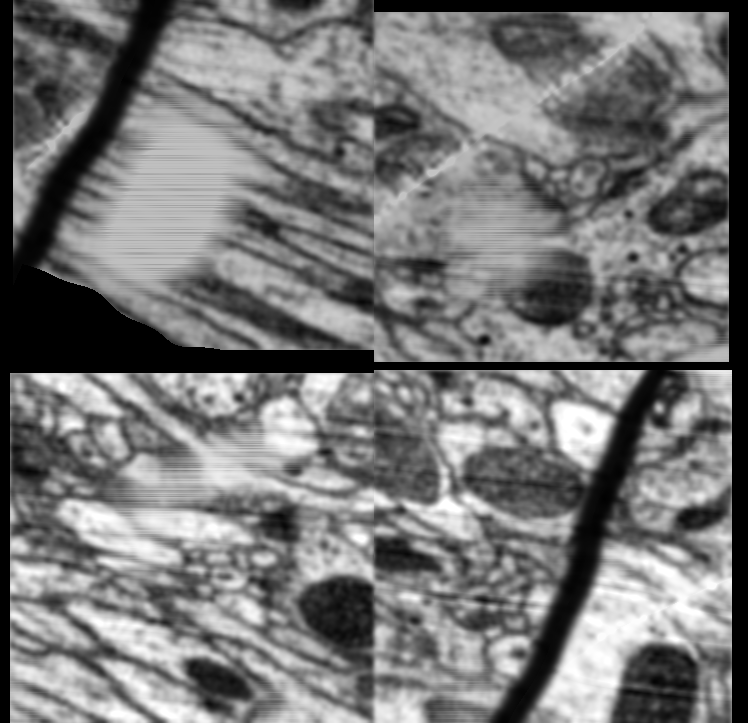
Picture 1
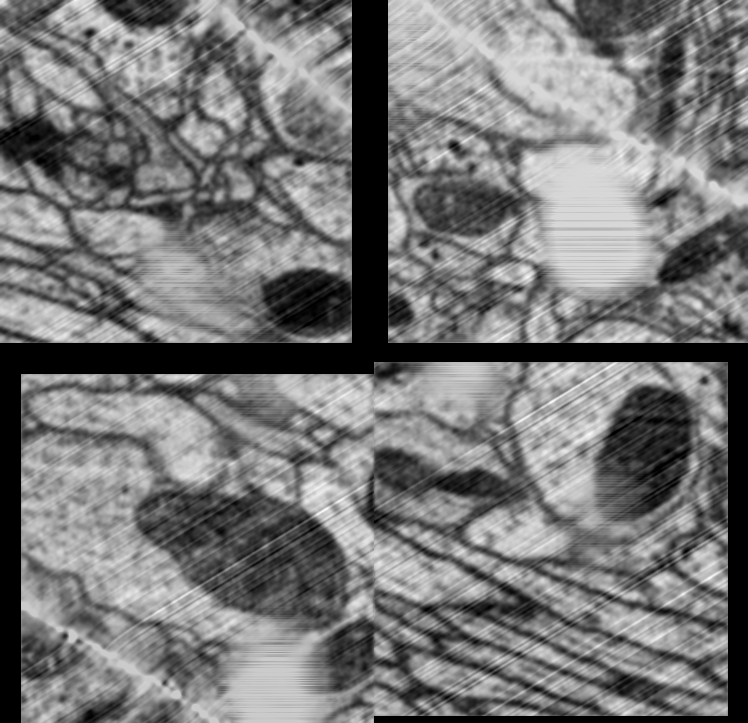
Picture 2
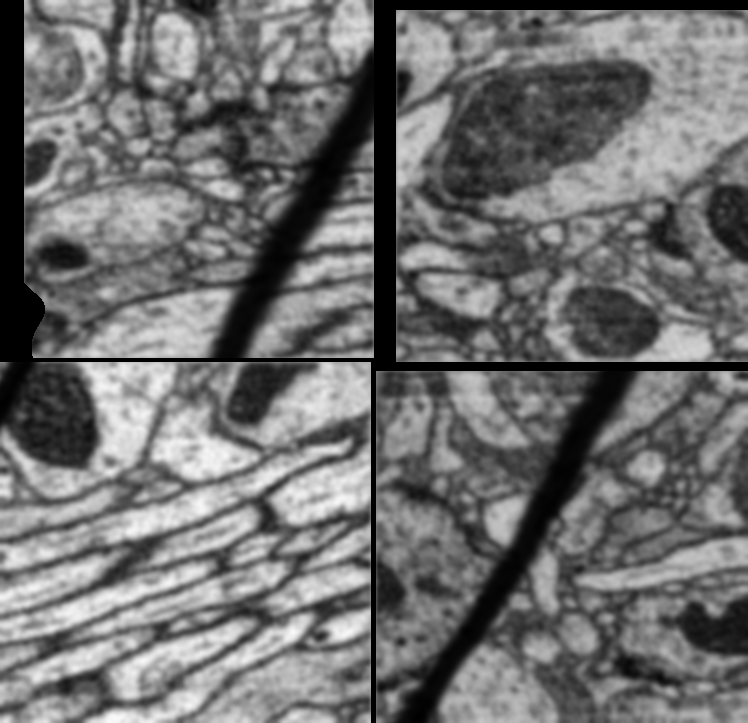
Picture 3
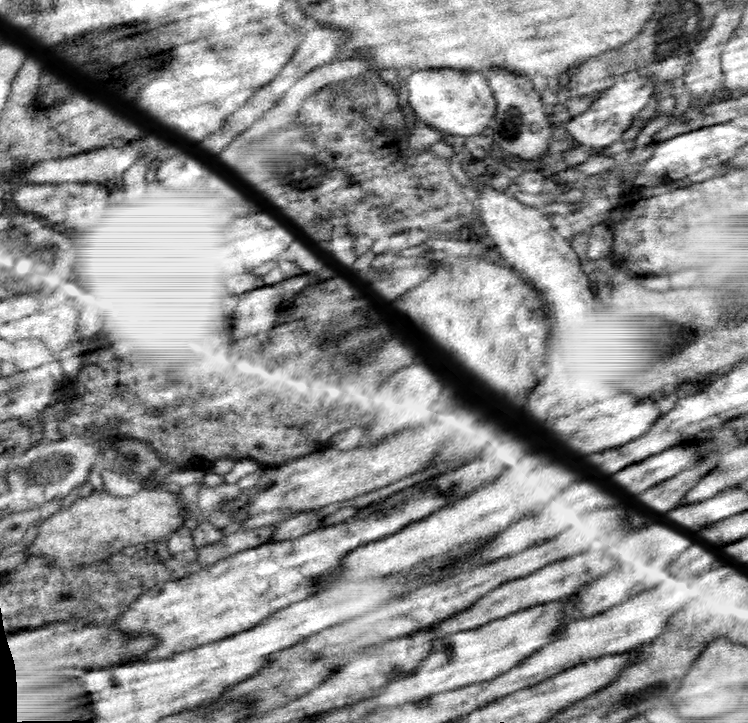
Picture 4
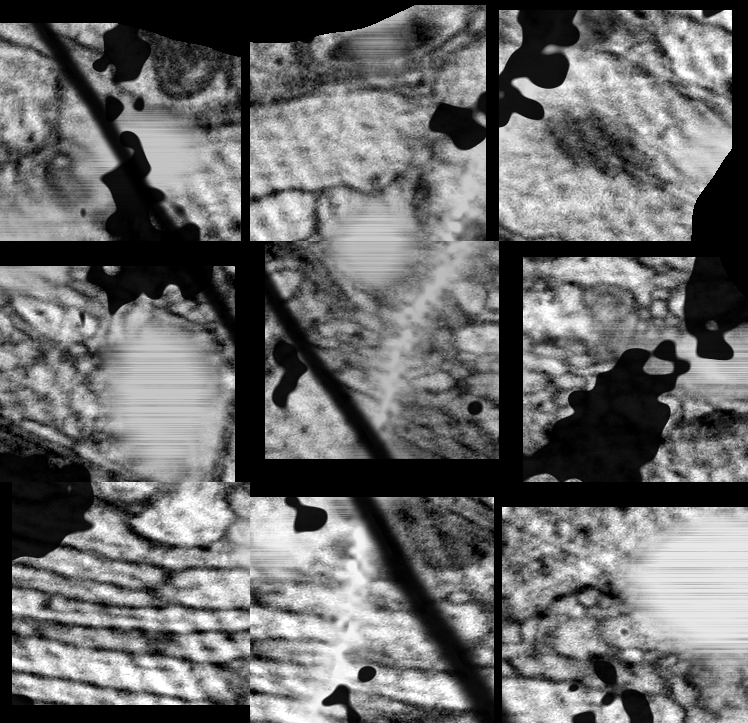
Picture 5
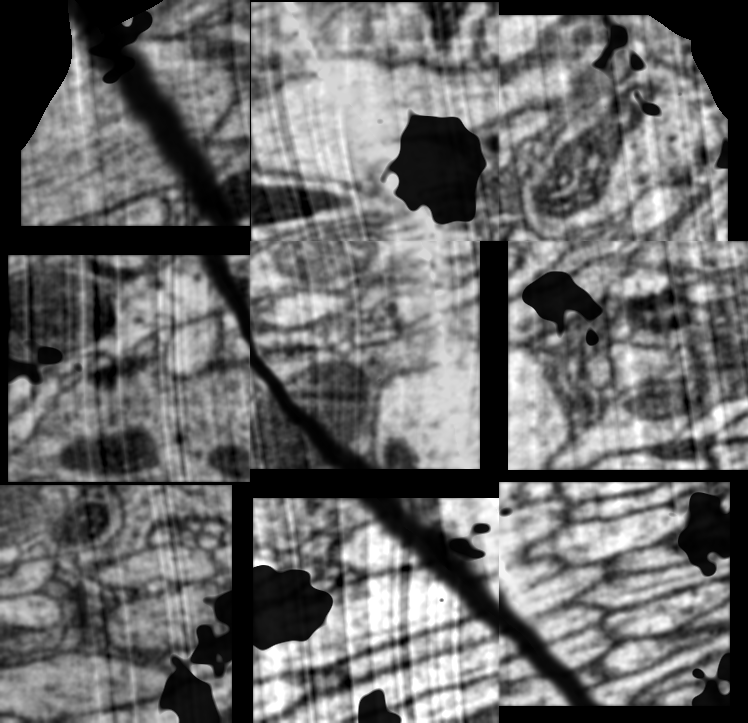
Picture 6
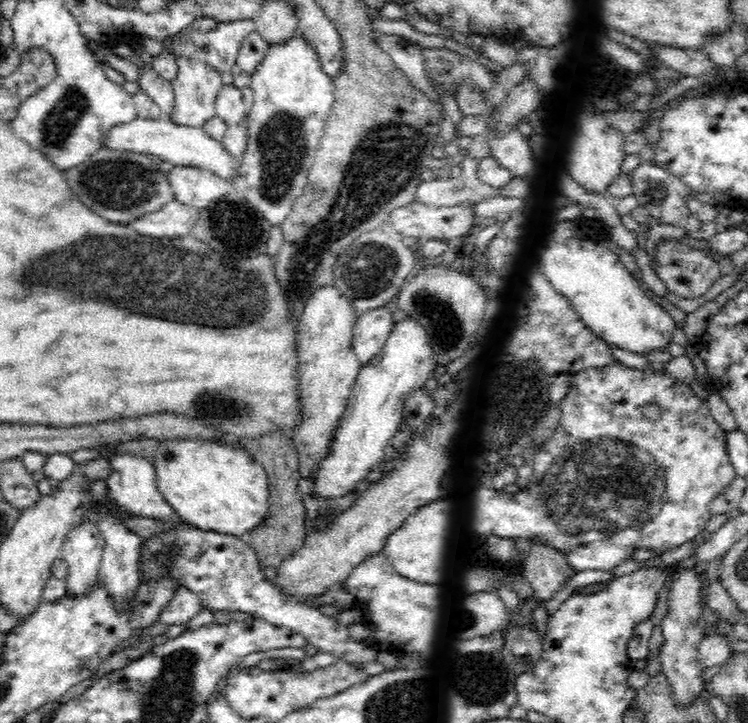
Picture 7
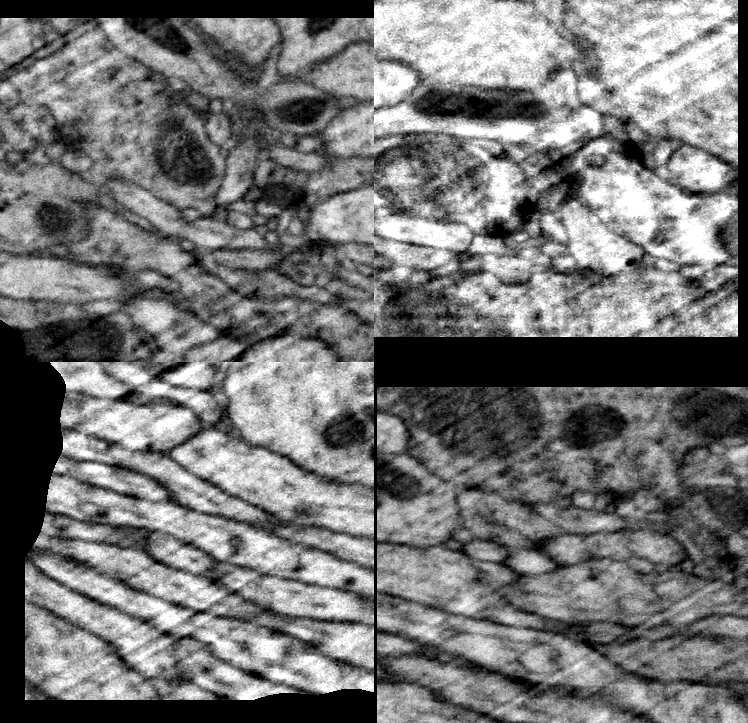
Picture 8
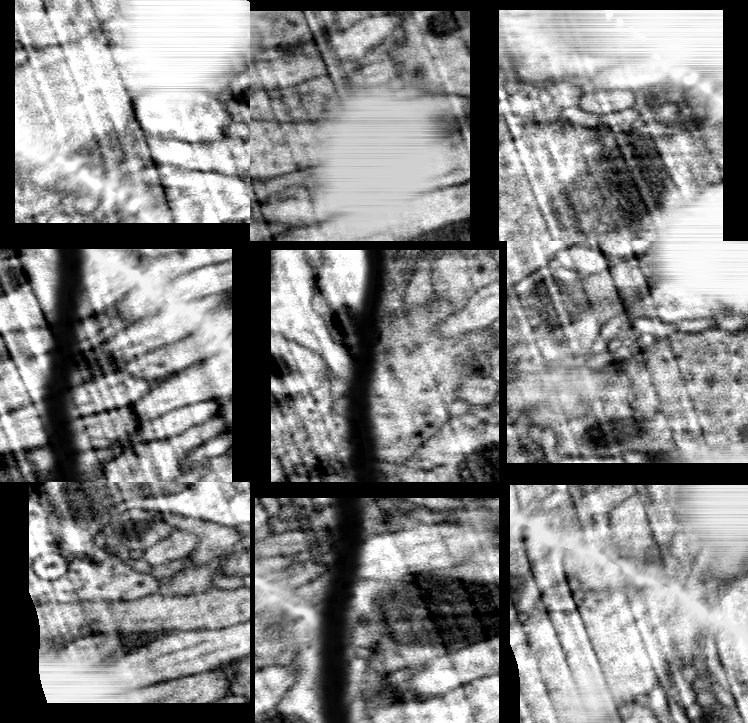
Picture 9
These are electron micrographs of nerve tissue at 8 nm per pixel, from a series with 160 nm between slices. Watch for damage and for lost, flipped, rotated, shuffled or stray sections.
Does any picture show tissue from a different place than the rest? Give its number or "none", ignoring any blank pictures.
7

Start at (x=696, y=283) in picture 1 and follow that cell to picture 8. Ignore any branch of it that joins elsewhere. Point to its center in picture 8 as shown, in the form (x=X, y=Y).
(x=692, y=170)

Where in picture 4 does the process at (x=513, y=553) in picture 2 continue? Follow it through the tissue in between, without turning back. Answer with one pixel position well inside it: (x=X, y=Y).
(x=584, y=419)

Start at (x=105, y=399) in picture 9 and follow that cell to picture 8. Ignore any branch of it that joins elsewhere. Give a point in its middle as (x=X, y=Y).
(x=288, y=597)

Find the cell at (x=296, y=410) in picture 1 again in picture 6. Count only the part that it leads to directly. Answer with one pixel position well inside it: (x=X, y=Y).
(x=191, y=349)

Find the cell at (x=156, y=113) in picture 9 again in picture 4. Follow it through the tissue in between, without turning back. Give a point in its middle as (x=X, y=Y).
(x=460, y=103)

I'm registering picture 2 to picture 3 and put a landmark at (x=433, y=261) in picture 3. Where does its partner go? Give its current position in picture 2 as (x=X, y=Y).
(x=363, y=695)

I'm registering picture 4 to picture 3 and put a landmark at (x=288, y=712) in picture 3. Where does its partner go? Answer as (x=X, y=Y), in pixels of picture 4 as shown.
(x=695, y=656)

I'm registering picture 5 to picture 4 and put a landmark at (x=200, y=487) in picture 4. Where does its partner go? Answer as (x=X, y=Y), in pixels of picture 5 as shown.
(x=621, y=610)

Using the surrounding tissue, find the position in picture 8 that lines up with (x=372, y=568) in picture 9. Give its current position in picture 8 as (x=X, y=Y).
(x=152, y=311)

